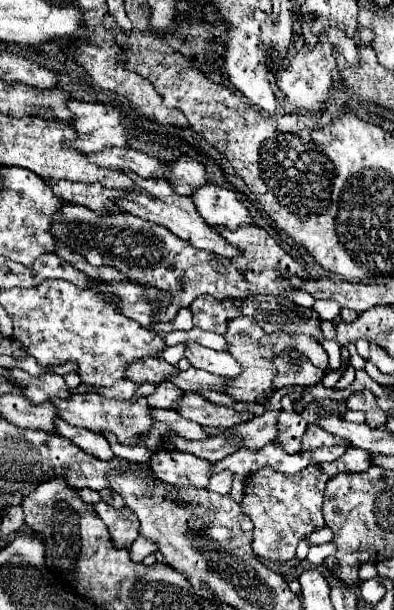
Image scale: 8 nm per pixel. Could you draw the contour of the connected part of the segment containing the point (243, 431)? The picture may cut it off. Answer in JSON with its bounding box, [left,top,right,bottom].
[210,410,278,450]

